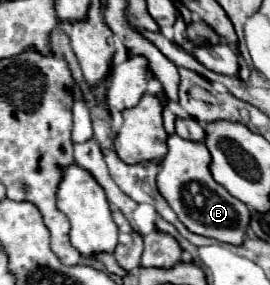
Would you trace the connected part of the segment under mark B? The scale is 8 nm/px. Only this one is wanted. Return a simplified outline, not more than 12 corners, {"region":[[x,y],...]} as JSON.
{"region":[[172,134],[158,190],[190,232],[242,244],[250,210],[206,144]]}

